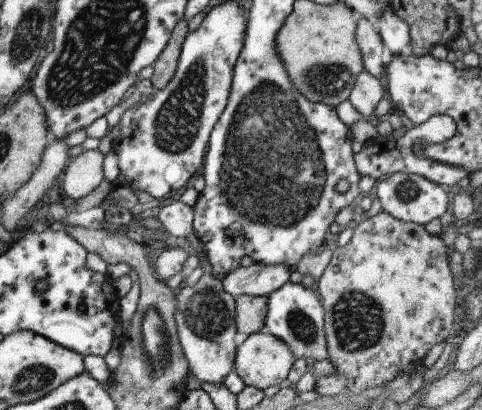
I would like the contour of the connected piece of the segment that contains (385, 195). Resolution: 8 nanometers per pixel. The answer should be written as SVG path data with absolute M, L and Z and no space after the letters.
M395 173L376 182L376 197L381 208L389 216L401 222L424 225L433 218L444 219L449 211L451 194L448 189L437 186L416 174Z

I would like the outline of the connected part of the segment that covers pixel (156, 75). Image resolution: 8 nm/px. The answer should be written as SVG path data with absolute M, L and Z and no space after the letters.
M183 16L171 30L167 44L152 62L153 73L150 77L152 91L161 90L173 78L183 38L187 36L187 20Z

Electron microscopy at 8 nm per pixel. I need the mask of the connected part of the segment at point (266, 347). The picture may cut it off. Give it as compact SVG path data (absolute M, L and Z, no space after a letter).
M263 330L250 334L243 340L243 343L235 349L233 370L241 378L245 385L255 386L264 389L267 386L275 386L283 382L291 368L295 358L288 346L281 340L265 333Z

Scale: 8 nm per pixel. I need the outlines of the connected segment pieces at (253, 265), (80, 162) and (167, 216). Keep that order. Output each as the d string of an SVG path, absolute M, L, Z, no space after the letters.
M242 262L240 265L228 272L222 279L222 288L232 297L239 294L247 294L247 296L269 296L271 292L275 292L281 288L285 282L289 281L292 270L283 266L283 264L261 265L258 262Z
M96 149L81 151L66 164L59 190L65 197L75 201L87 196L101 182L102 161L103 154Z
M179 199L159 209L155 218L160 222L161 228L172 238L193 239L193 210L179 202Z

